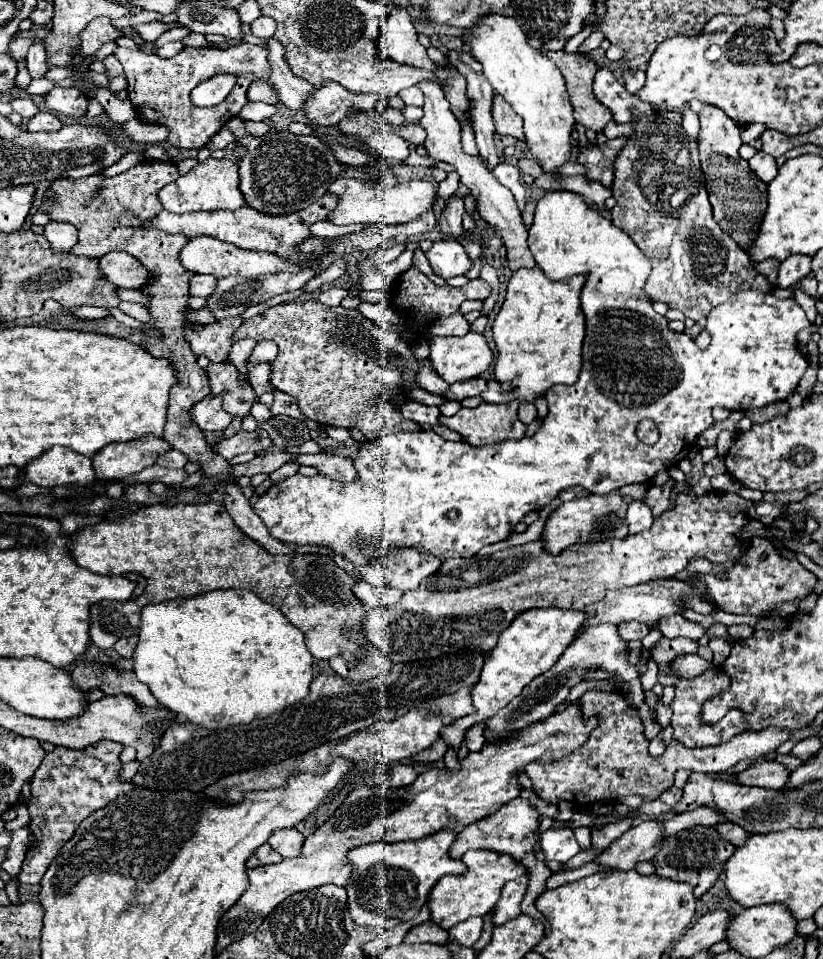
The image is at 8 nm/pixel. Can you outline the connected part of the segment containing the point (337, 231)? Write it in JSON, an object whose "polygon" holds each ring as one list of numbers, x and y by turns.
{"polygon":[[318,221,314,223,310,230,314,236,321,238,335,238,349,233,359,232,363,228,365,228,366,224,351,224,346,226,338,226,334,225,331,222]]}

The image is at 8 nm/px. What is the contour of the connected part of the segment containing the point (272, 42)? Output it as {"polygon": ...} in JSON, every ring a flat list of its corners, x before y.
{"polygon":[[266,38,264,48,268,52,268,64,270,64,268,84,276,90,282,104,294,110,302,110,302,100,306,98,306,92,312,92,312,84,290,72,284,60,284,48,276,38]]}

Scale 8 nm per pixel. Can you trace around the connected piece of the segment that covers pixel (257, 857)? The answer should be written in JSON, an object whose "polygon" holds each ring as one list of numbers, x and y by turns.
{"polygon":[[262,844,252,856,250,856,250,860,246,862,246,866,248,868,258,868,258,866,266,866,266,864,276,864,276,862,280,862,282,860,282,856,270,846,270,844]]}

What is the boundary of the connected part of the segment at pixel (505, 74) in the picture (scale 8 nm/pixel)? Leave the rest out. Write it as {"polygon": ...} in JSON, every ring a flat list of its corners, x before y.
{"polygon":[[500,14,486,16,464,36,470,36,470,54,484,66,484,76,524,120,524,142,542,170,560,178,558,170,570,160,574,148,572,130,576,124,564,76,554,68,546,54,528,46,526,34,514,20]]}

